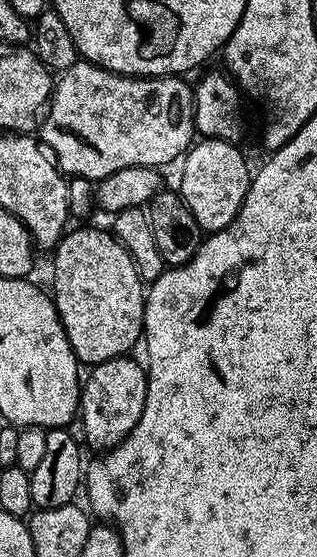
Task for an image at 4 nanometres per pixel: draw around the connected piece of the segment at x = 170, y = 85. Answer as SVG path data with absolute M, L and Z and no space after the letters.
M78 59L55 78L52 96L38 125L39 140L50 150L61 173L69 178L84 177L88 183L104 181L122 167L165 167L171 161L179 162L197 136L194 89L184 80L180 75L125 77Z

